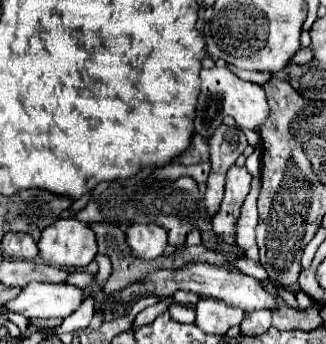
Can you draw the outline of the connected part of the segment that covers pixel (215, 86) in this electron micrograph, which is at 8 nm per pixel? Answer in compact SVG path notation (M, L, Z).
M211 68L201 70L201 98L197 104L197 116L195 116L195 132L201 134L205 140L213 134L213 130L221 124L223 114L229 114L235 118L235 122L241 128L257 130L263 126L263 122L269 118L271 108L267 102L267 94L259 84L245 82L239 76L235 76L229 68Z

